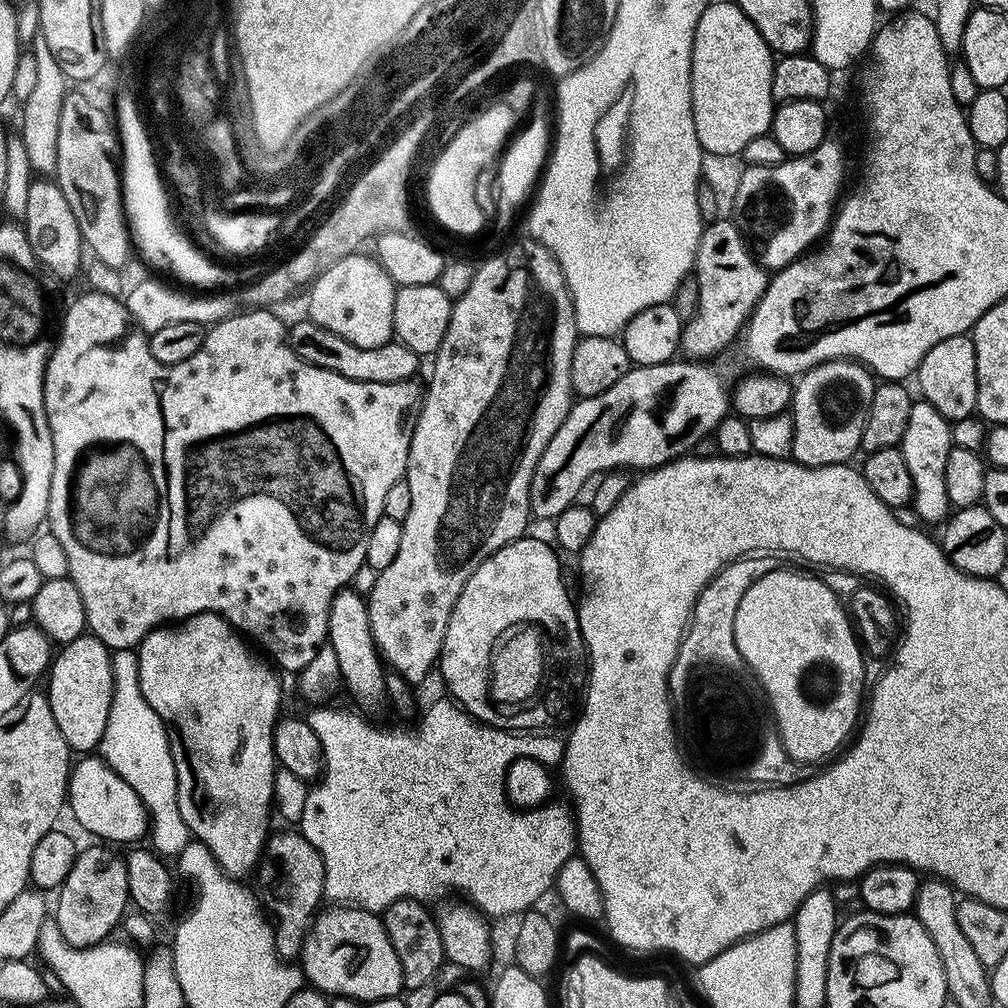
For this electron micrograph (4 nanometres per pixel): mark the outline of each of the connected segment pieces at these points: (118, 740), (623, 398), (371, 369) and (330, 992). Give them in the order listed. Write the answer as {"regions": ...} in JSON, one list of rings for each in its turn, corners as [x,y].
{"regions":[[[[133,649],[112,652],[112,705],[98,749],[101,759],[140,796],[150,817],[150,844],[161,857],[175,858],[188,845],[190,833],[178,814],[176,771],[168,745],[168,730],[150,710],[138,682],[138,658]]],[[[677,358],[658,366],[634,366],[625,376],[618,378],[610,390],[602,390],[602,394],[597,396],[577,399],[536,464],[530,486],[531,515],[541,516],[548,522],[555,521],[564,510],[581,499],[580,491],[587,480],[592,482],[603,473],[617,470],[660,468],[672,460],[689,455],[699,440],[708,440],[730,412],[729,385],[724,385],[719,370],[712,364],[715,363]]],[[[301,318],[296,325],[288,328],[288,341],[294,354],[298,354],[298,358],[319,368],[334,370],[334,374],[342,374],[358,382],[393,384],[411,380],[417,375],[416,367],[422,364],[421,357],[417,356],[414,350],[407,348],[405,344],[393,342],[373,348],[354,346],[354,342],[346,342],[346,338],[338,338],[338,334],[318,326],[313,320],[307,318]]],[[[325,907],[313,919],[298,957],[305,981],[329,998],[345,996],[371,1002],[399,997],[405,991],[402,962],[398,962],[398,954],[390,946],[383,919],[365,908],[328,907],[332,908]]]]}

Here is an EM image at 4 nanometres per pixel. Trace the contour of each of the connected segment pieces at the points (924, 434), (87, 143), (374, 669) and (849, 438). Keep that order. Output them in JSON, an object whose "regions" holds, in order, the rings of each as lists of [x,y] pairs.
{"regions":[[[[923,398],[917,399],[910,410],[910,422],[906,425],[906,434],[899,444],[902,458],[906,458],[906,470],[910,470],[912,483],[911,507],[928,524],[939,525],[947,521],[950,505],[946,494],[946,454],[954,446],[952,440],[953,425],[930,402]]],[[[69,91],[64,97],[62,102],[62,114],[60,115],[60,121],[58,122],[58,158],[56,159],[56,170],[54,173],[54,179],[59,184],[62,194],[66,198],[66,202],[70,202],[70,210],[74,210],[74,218],[78,222],[78,230],[80,236],[83,238],[85,245],[96,255],[95,259],[99,263],[110,266],[111,268],[120,270],[123,269],[123,264],[127,262],[128,255],[133,255],[134,243],[129,236],[128,219],[124,214],[123,206],[123,194],[121,192],[121,169],[118,167],[118,136],[114,131],[114,120],[111,115],[108,116],[99,108],[96,104],[91,104],[86,97],[80,92]]],[[[351,586],[341,590],[330,606],[327,643],[332,645],[334,653],[337,654],[339,679],[343,686],[345,684],[352,691],[353,698],[361,704],[359,707],[372,708],[380,699],[383,701],[386,696],[384,689],[386,668],[370,630],[368,601]]],[[[827,360],[818,366],[814,366],[808,372],[803,373],[795,381],[792,389],[792,407],[790,409],[792,414],[792,421],[794,422],[794,446],[792,447],[791,459],[795,460],[797,464],[805,464],[811,468],[818,466],[830,466],[831,464],[847,464],[853,458],[852,455],[857,455],[860,452],[860,439],[862,438],[862,426],[866,422],[866,414],[870,410],[870,398],[874,394],[877,381],[874,379],[871,372],[864,367],[858,360]]]]}

